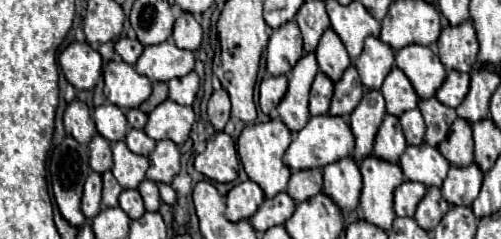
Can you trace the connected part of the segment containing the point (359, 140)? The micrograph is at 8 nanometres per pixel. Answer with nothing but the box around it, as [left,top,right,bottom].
[349,91,385,161]

